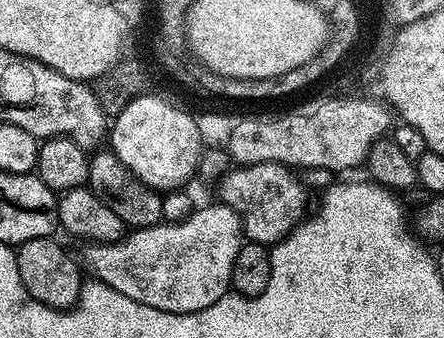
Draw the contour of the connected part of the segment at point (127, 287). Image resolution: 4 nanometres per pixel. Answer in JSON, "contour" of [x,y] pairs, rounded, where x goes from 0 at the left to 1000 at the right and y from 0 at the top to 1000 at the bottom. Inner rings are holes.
{"contour":[[[484,604],[435,618],[432,636],[408,657],[363,654],[356,669],[320,669],[282,689],[264,716],[212,716],[191,725],[185,775],[207,796],[205,820],[236,834],[257,864],[293,876],[311,899],[356,911],[365,923],[394,929],[444,929],[455,911],[473,911],[500,876],[516,867],[523,840],[527,757],[536,757],[545,725],[541,639],[516,609]]]}

